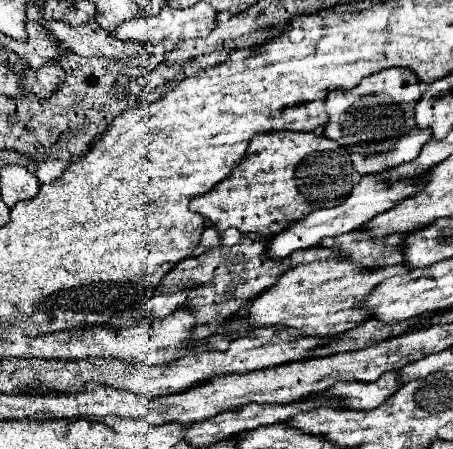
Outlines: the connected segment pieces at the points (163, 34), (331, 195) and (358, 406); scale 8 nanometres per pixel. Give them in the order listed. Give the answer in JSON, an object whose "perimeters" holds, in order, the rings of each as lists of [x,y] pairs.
{"perimeters":[[[[207,1],[197,3],[195,7],[189,9],[171,9],[171,7],[163,7],[161,13],[157,17],[138,17],[133,21],[123,23],[121,27],[117,27],[116,37],[122,41],[136,40],[144,44],[153,45],[167,41],[179,43],[191,37],[207,37],[217,25],[217,9],[213,9]]],[[[293,131],[265,133],[265,135],[253,137],[249,143],[247,155],[239,163],[239,167],[225,181],[213,187],[209,193],[193,199],[189,209],[195,213],[201,213],[219,231],[235,227],[241,233],[277,235],[277,231],[287,227],[287,223],[305,219],[315,209],[339,205],[351,193],[357,179],[359,175],[355,173],[349,151],[341,147],[339,143],[315,133],[293,133]]],[[[387,371],[375,383],[339,383],[341,389],[329,389],[327,393],[335,393],[341,397],[341,405],[347,409],[363,411],[375,409],[379,403],[387,401],[399,387],[399,371]]]]}

